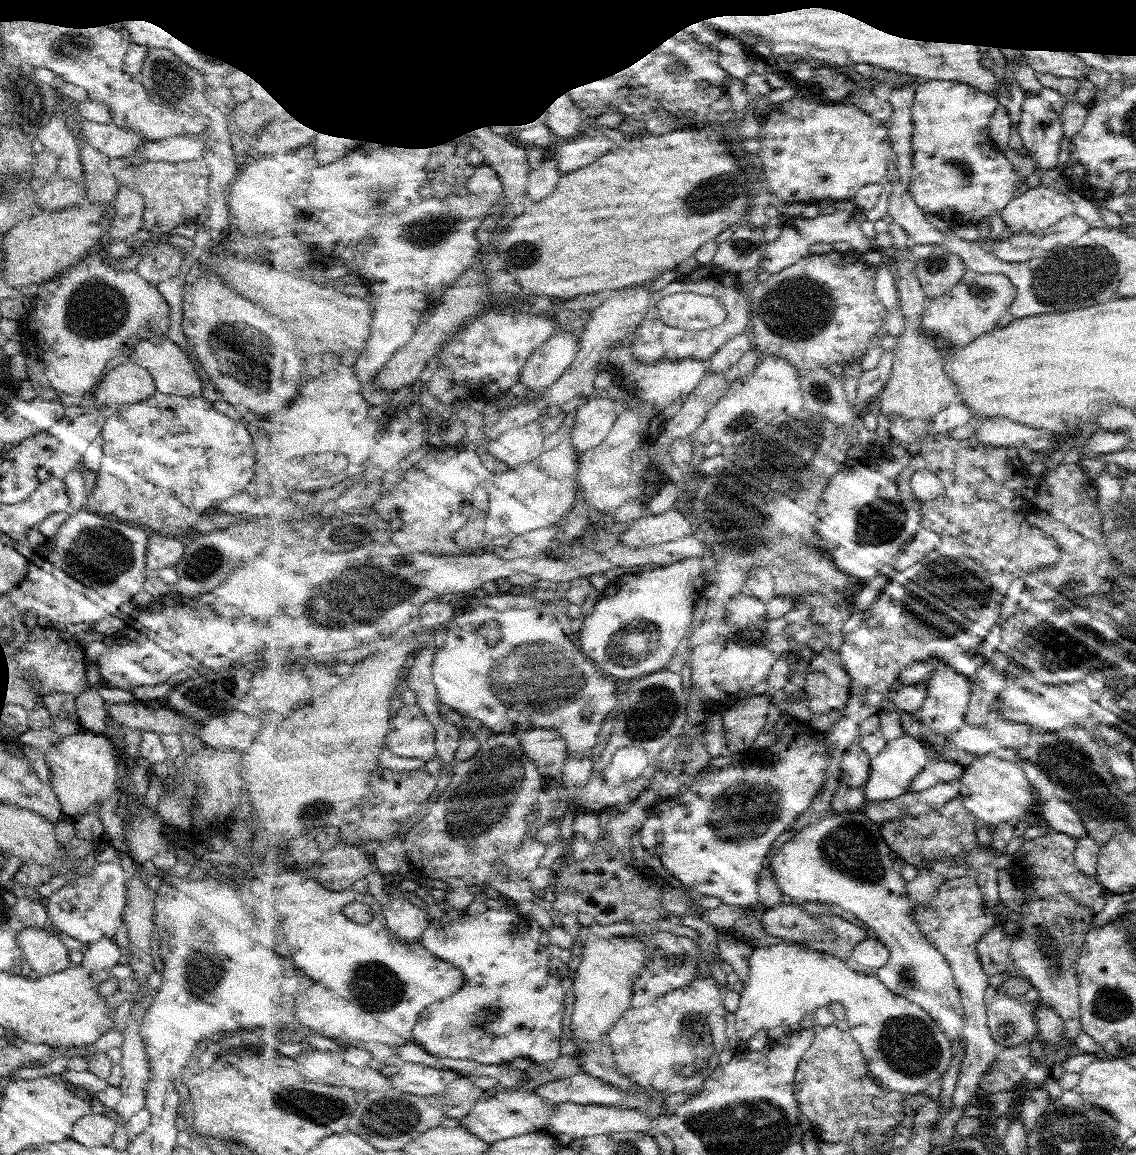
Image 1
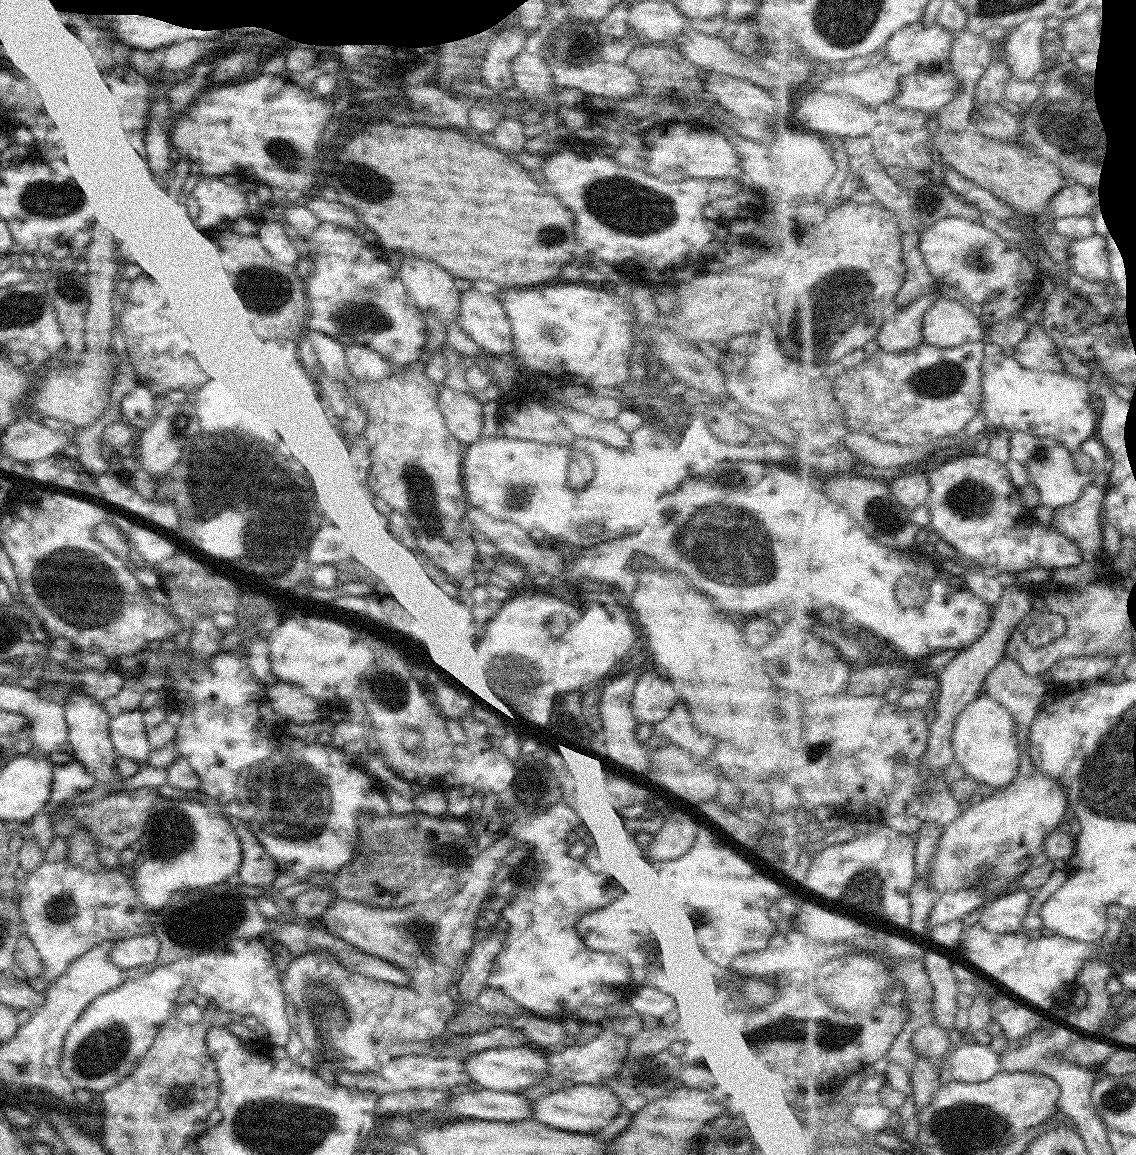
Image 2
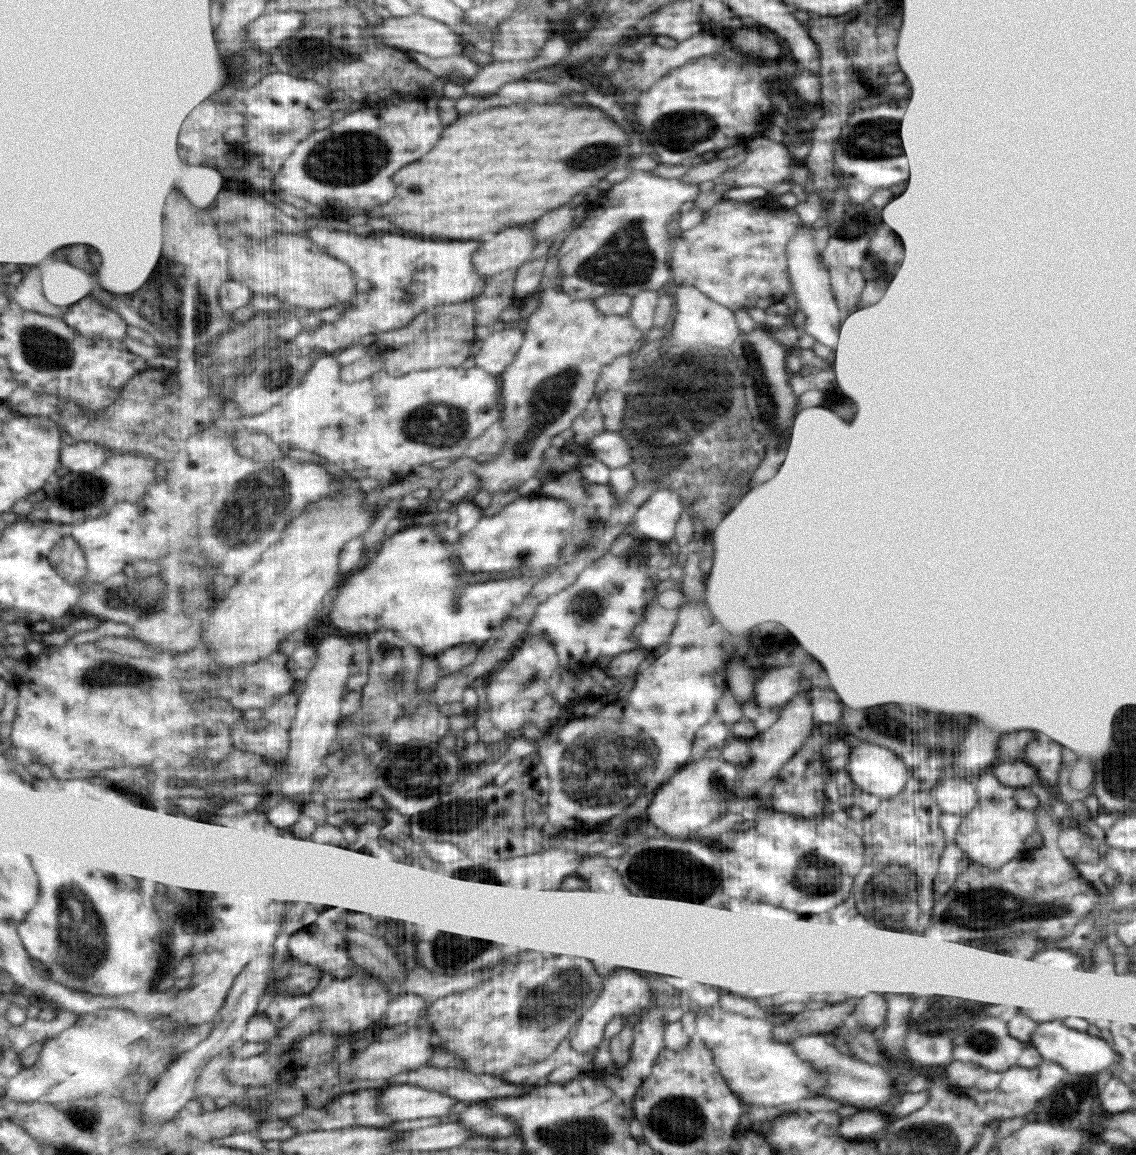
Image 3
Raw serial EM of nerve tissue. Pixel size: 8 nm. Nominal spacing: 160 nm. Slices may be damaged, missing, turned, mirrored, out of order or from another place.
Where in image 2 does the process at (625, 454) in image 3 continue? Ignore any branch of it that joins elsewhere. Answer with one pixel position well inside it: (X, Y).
(329, 544)

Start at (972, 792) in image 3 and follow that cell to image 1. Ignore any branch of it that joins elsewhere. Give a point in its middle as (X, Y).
(1062, 817)

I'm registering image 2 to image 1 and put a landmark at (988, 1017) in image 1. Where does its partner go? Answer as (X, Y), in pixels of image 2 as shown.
(24, 1016)

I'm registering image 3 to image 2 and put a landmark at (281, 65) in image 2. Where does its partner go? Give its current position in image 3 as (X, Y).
(704, 39)

